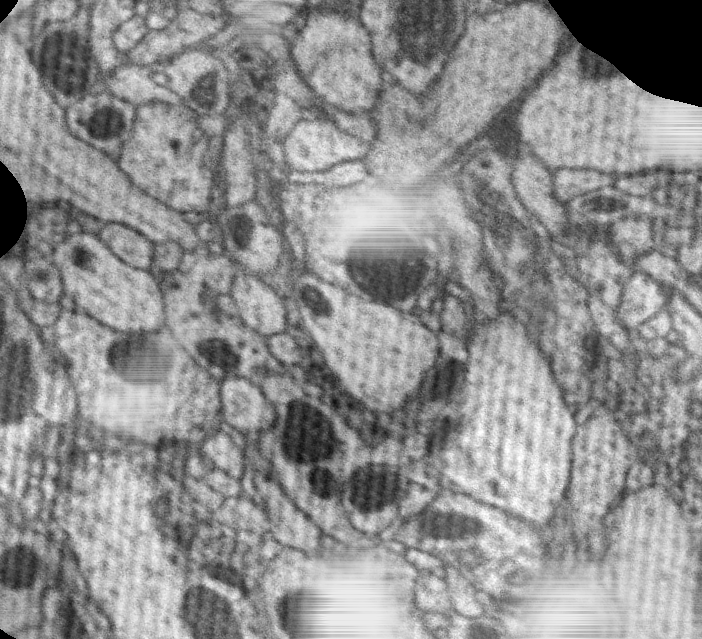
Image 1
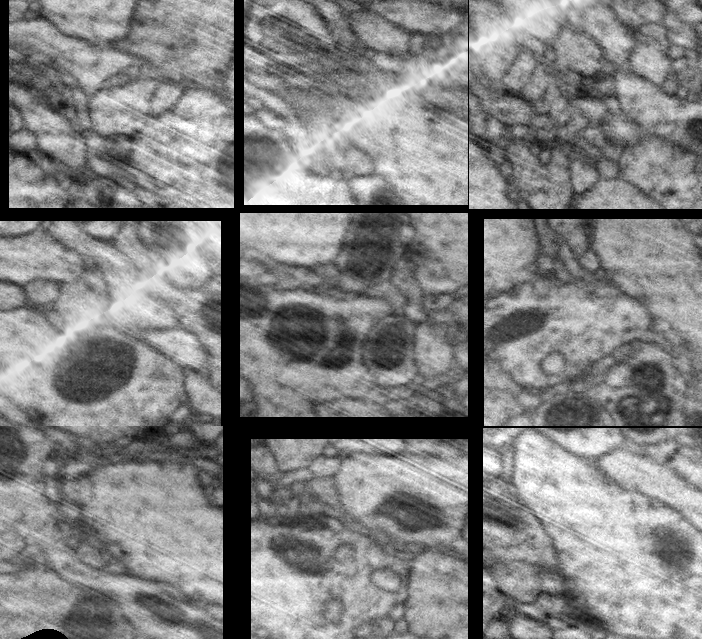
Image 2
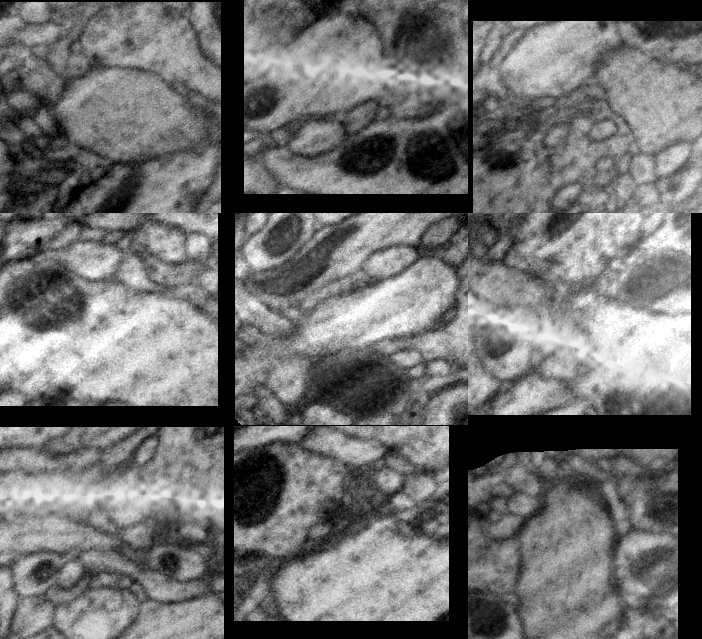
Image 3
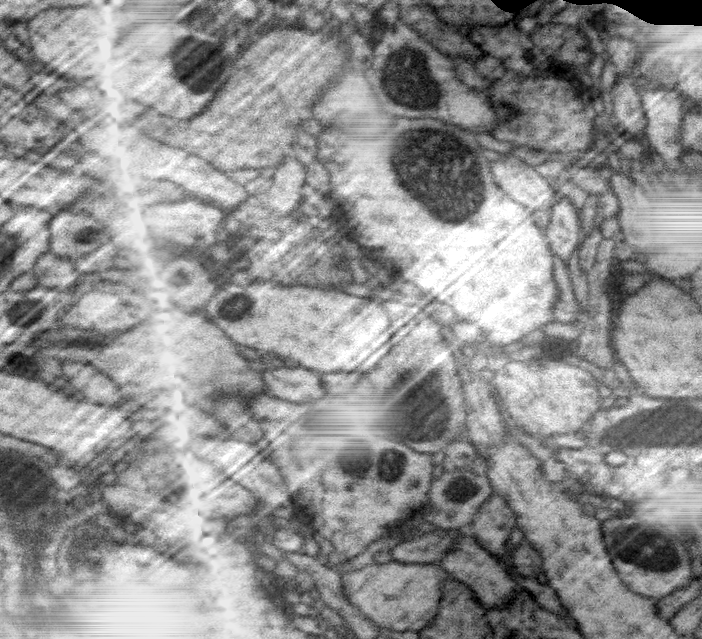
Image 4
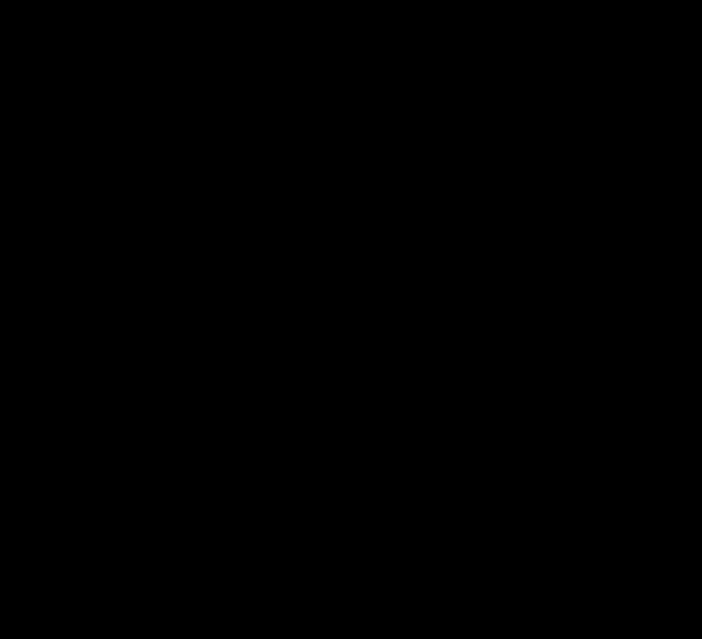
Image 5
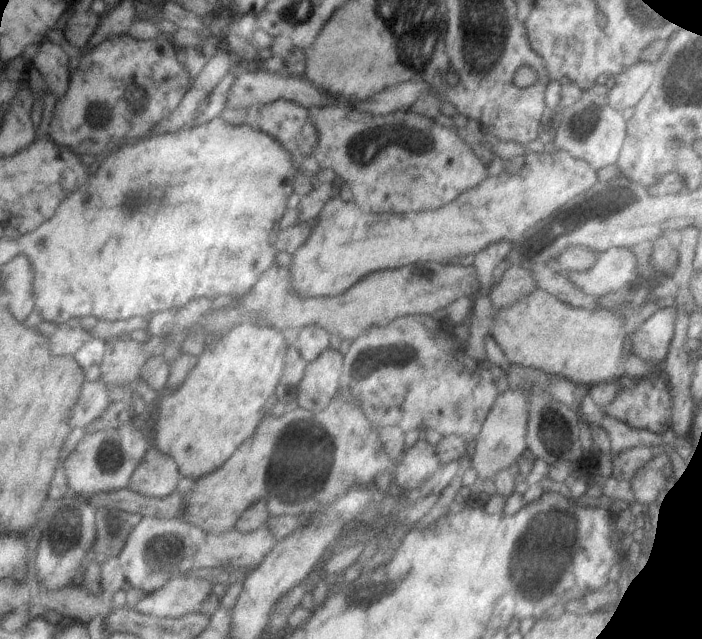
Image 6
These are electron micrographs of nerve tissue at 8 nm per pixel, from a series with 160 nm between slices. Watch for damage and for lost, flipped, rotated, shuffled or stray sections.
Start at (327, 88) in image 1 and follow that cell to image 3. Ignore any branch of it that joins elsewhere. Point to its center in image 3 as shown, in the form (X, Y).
(472, 636)

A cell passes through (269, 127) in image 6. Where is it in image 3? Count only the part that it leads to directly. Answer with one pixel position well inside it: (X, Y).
(167, 243)

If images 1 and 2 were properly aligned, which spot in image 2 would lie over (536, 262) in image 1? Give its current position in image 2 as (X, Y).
(377, 76)

